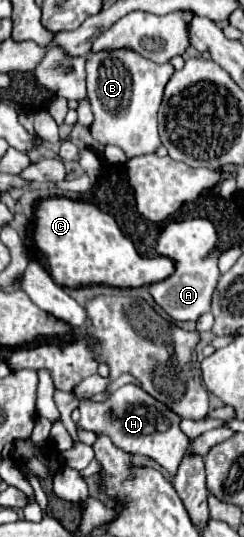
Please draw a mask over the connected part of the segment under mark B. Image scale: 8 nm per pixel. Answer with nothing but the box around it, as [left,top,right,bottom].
[86,49,174,159]

